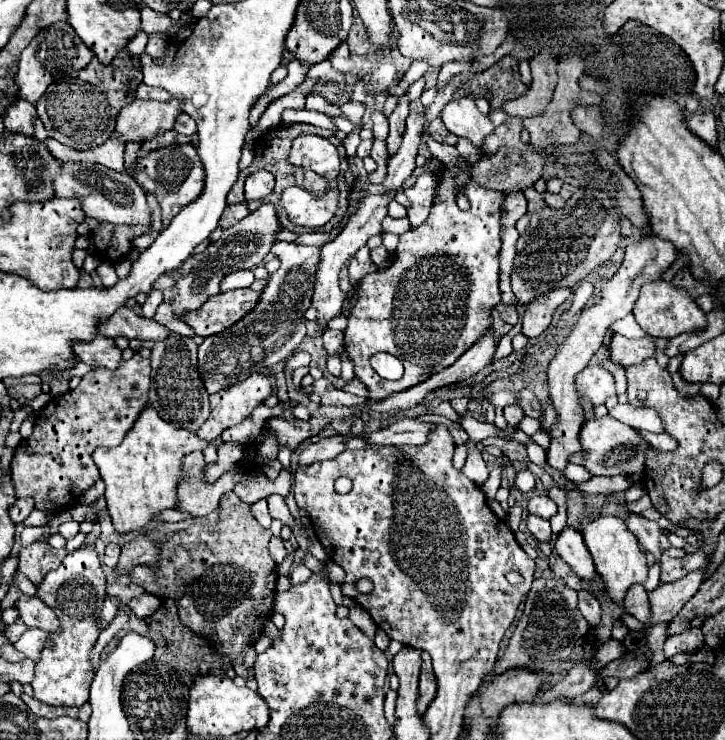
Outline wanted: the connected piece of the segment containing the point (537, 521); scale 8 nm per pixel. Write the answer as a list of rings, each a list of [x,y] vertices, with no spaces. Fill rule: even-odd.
[[[530,514],[530,516],[528,516],[528,530],[536,536],[538,542],[550,542],[552,530],[550,530],[550,522],[548,522],[548,520]]]

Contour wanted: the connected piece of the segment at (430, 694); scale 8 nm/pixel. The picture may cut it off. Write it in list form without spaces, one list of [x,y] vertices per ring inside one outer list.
[[[422,654],[420,688],[418,688],[418,700],[416,700],[416,708],[418,708],[420,716],[426,712],[428,704],[432,702],[434,696],[436,696],[436,678],[432,678],[432,664],[430,664],[428,654]]]

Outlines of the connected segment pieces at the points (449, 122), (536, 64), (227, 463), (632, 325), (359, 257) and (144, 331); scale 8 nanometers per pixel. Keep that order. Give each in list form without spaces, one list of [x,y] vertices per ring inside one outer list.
[[[466,96],[460,100],[450,100],[440,110],[440,120],[452,134],[466,136],[476,146],[480,146],[482,138],[494,130],[494,124],[488,120],[488,116],[480,114],[474,100]]]
[[[544,50],[540,56],[530,60],[532,68],[532,86],[528,94],[506,100],[502,104],[502,110],[510,116],[536,116],[540,114],[546,104],[552,98],[552,92],[556,88],[556,58],[550,50]]]
[[[238,442],[222,444],[218,448],[218,462],[206,466],[206,480],[215,482],[228,470],[234,470],[240,464],[240,460],[242,460],[242,444],[238,444]]]
[[[632,314],[616,320],[616,322],[612,324],[612,332],[618,332],[618,334],[628,336],[628,338],[642,338],[642,336],[644,336],[644,330],[638,326],[638,322],[634,320]]]
[[[362,246],[362,248],[352,256],[352,260],[350,260],[350,264],[348,264],[350,282],[352,282],[352,284],[358,284],[364,274],[374,272],[376,268],[378,268],[378,266],[370,260],[370,248],[368,248],[368,246]]]
[[[122,306],[118,308],[106,322],[100,322],[98,334],[102,336],[126,336],[126,338],[138,338],[138,340],[160,340],[170,334],[166,326],[156,322],[154,318],[138,316],[134,310]]]

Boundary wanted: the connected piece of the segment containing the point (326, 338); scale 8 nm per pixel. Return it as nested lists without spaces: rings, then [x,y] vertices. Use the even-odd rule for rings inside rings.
[[[326,330],[322,334],[322,342],[324,342],[324,348],[328,354],[336,354],[338,348],[342,348],[344,344],[344,332],[342,330]]]

